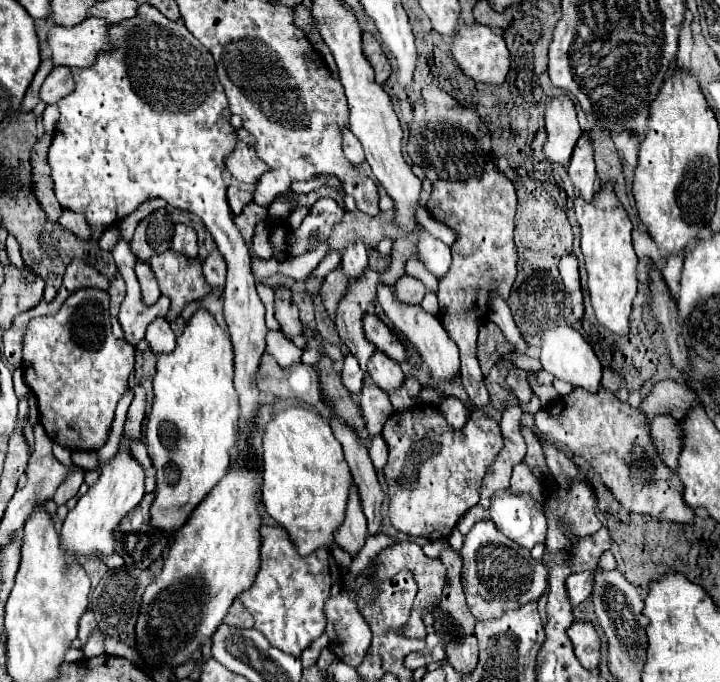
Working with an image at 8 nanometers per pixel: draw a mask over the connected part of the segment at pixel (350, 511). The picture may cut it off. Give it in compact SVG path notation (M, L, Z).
M353 484L349 490L349 504L345 510L343 524L335 530L335 542L347 550L351 556L355 556L367 538L367 518L363 514L361 498L357 494L357 486Z

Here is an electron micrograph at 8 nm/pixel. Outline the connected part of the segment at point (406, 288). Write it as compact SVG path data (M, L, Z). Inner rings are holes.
M401 276L395 286L395 298L399 302L405 302L405 304L421 304L423 296L425 296L425 286L421 280L417 278L411 278L411 276Z

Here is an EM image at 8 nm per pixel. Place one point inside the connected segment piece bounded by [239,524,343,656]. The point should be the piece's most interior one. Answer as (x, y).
(287, 599)

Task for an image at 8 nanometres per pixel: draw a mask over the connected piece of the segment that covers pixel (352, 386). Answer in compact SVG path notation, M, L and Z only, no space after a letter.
M351 354L345 356L343 360L343 368L341 368L341 380L343 380L343 386L353 394L357 396L363 388L363 372L359 368L359 362L357 358L353 358Z

